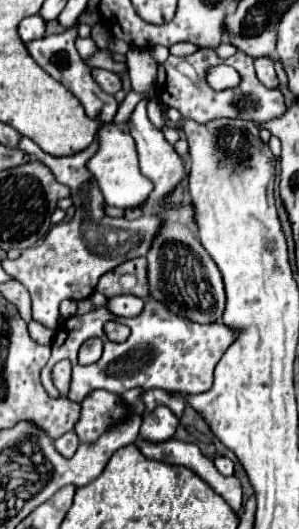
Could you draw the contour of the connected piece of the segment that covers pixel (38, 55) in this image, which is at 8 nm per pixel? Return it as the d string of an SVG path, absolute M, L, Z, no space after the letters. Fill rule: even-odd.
M71 28L67 32L61 32L61 34L51 34L51 36L45 36L45 38L39 38L39 40L33 40L27 44L27 50L29 54L33 56L33 60L49 74L53 76L55 80L59 80L67 90L71 90L83 104L85 108L85 114L93 120L99 120L103 124L107 122L113 122L113 116L117 114L117 100L111 96L111 94L105 94L101 90L101 86L97 86L97 82L93 82L93 76L91 76L91 70L85 66L83 58L79 56L77 48L75 48L75 38L77 38L77 28Z

